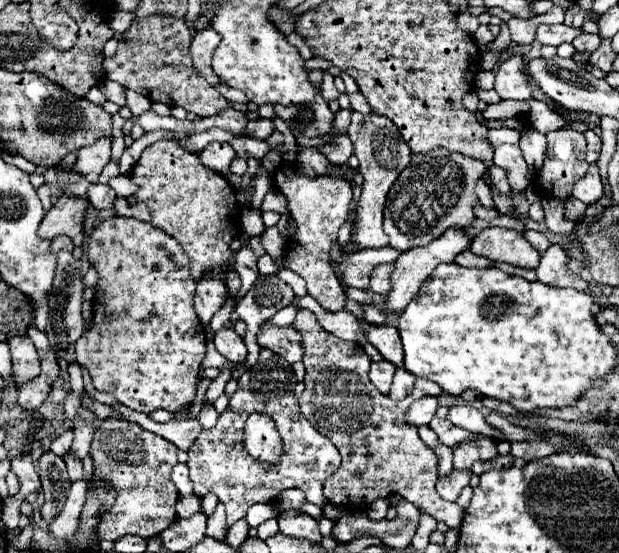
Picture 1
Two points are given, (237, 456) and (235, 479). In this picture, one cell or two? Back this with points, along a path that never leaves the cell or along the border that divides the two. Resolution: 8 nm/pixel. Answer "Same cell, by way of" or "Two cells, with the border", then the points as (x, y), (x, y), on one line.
Same cell, by way of (231, 466)

